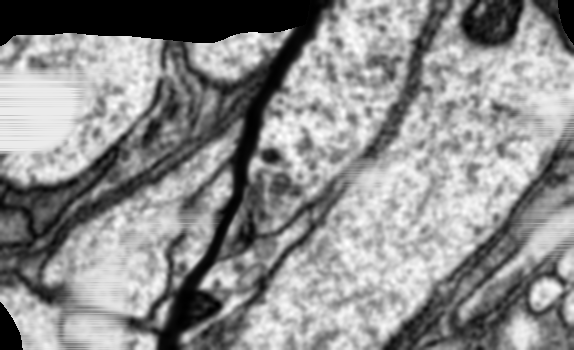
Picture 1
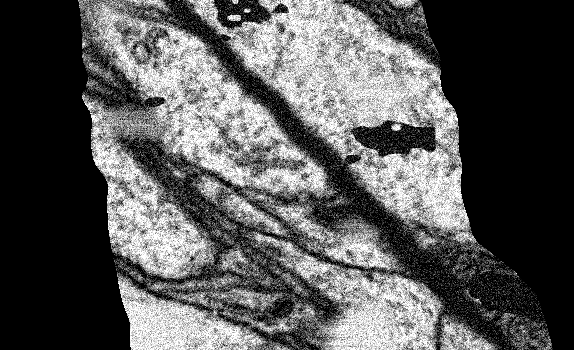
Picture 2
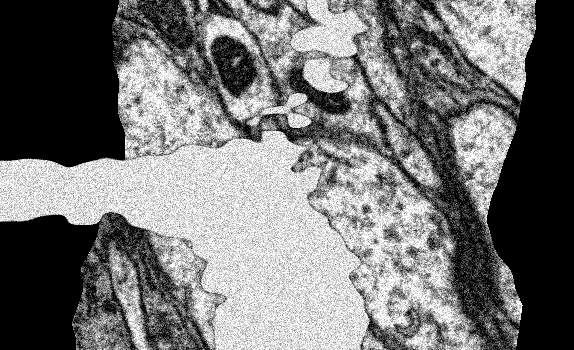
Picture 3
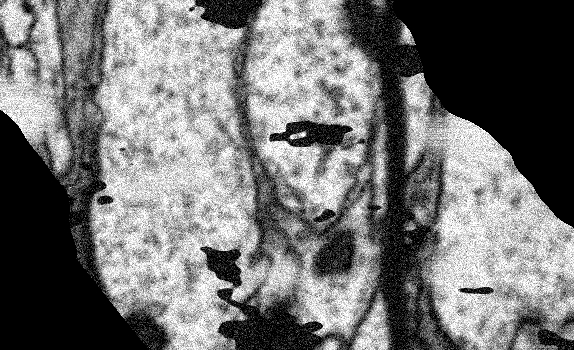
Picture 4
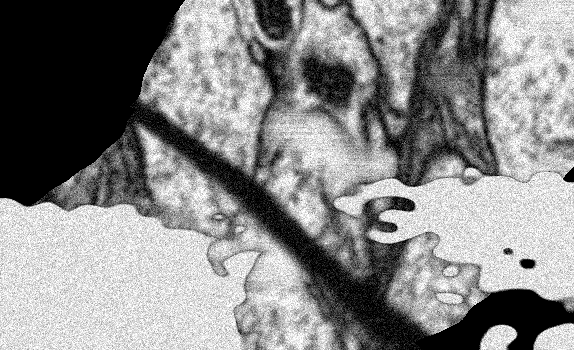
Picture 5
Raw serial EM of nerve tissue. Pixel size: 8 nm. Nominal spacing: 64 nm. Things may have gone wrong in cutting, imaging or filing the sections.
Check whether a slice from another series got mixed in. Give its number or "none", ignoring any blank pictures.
none

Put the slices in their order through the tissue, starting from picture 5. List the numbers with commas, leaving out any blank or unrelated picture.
5, 4, 2, 3, 1

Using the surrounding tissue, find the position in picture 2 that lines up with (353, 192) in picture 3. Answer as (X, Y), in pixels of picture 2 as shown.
(259, 138)

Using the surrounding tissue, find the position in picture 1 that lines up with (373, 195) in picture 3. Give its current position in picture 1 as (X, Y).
(274, 139)

